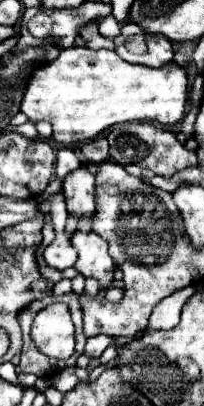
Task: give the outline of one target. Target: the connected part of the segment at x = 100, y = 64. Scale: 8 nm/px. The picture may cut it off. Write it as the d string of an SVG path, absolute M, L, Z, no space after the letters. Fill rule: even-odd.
M71 47L71 49L63 49L57 61L35 69L25 89L21 111L33 123L49 121L53 125L53 139L57 143L79 145L91 141L93 137L97 137L99 133L103 133L107 127L115 123L157 121L161 125L173 127L183 119L185 103L187 103L187 71L173 61L153 69L137 63L127 63L115 51L107 51L107 49L93 51L89 47Z

